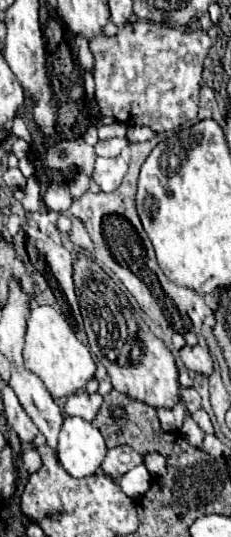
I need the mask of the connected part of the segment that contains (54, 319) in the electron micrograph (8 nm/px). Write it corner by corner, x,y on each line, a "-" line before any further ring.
35,305
29,313
23,359
25,367
45,383
53,399
69,397
79,389
83,389
89,383
89,379
95,377
97,369
89,349
75,337
65,317
49,305

